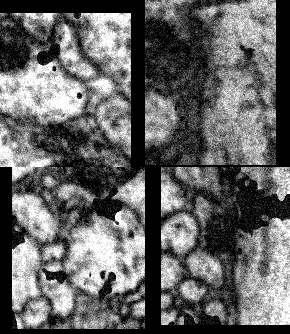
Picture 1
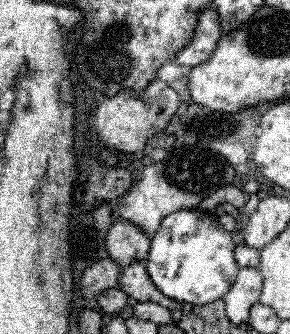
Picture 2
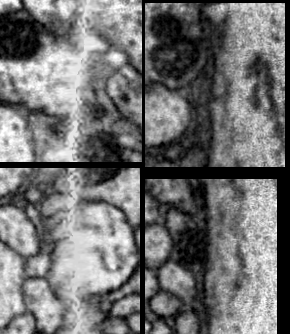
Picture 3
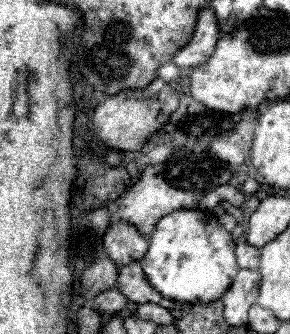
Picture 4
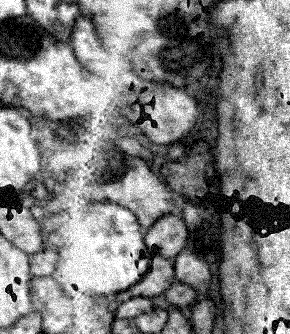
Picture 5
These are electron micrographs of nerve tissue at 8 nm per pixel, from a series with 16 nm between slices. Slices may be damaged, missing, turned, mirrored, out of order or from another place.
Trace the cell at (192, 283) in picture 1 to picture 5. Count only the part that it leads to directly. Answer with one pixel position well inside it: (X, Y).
(180, 295)

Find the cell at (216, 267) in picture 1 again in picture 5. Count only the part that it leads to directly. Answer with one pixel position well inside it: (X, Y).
(190, 269)

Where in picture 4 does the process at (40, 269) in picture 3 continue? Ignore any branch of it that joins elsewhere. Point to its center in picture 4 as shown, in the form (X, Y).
(247, 257)

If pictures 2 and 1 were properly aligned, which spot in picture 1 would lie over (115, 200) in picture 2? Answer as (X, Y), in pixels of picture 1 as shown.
(190, 190)

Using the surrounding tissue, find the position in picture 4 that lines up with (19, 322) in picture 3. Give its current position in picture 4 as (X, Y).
(264, 313)

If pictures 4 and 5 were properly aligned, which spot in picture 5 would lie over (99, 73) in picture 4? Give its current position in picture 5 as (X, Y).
(191, 66)

